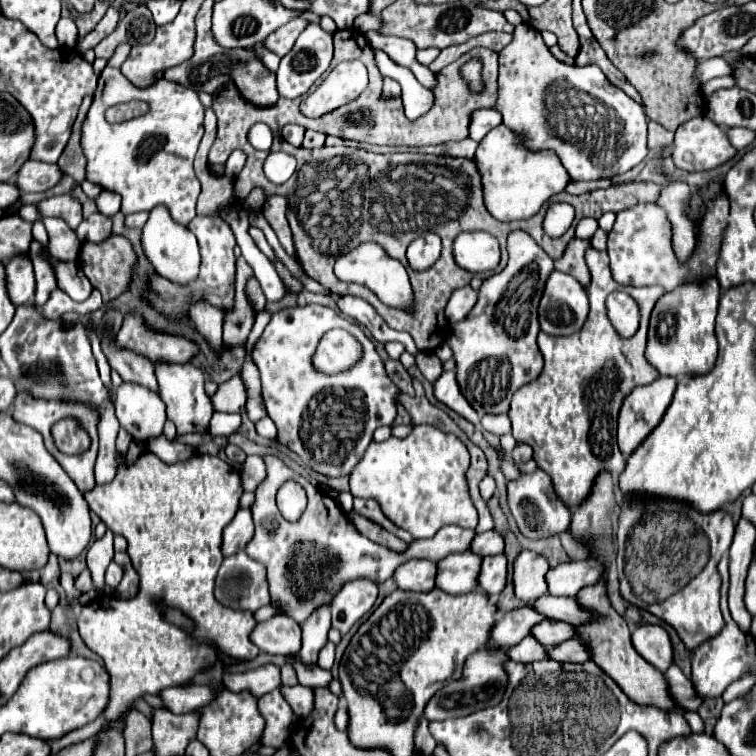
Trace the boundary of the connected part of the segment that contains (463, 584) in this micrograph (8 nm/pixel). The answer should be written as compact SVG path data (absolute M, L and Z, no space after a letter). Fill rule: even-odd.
M463 551L463 553L453 553L441 559L439 573L437 573L437 587L443 591L449 591L453 595L459 593L469 593L475 591L479 581L479 571L481 571L481 555L473 551Z

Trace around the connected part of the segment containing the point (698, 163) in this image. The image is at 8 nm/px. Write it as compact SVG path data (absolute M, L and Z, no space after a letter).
M691 119L675 133L673 163L685 171L709 171L733 159L737 149L729 143L727 131L711 119Z

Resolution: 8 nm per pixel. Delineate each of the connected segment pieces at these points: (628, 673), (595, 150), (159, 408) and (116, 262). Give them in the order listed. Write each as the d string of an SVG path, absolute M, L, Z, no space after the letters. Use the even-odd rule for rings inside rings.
M597 583L593 587L583 587L577 593L577 601L581 603L581 607L593 607L593 611L597 611L601 615L601 623L593 623L589 627L577 627L579 637L585 639L591 647L593 661L601 669L605 669L605 673L617 685L623 687L623 691L625 691L625 695L629 695L629 699L643 703L643 705L659 707L663 711L677 711L677 703L669 695L669 685L667 685L665 675L661 671L657 671L655 667L651 667L651 663L647 663L631 645L629 627L627 627L625 619L621 615L617 615L615 609L609 605L609 599L605 595L605 583Z
M521 23L515 27L513 41L499 53L499 97L495 109L503 115L503 125L523 135L525 145L529 149L551 149L559 155L561 163L569 169L569 175L573 181L591 181L601 177L613 177L617 173L625 173L633 169L637 163L645 159L647 153L641 157L641 149L637 147L637 153L633 153L633 143L613 143L607 141L607 137L643 137L647 145L647 117L639 103L635 103L629 95L625 95L619 87L613 87L609 79L603 75L603 71L597 65L577 67L577 65L565 65L559 59L551 55L547 45L543 43L543 37L537 29L531 29L529 25ZM597 159L615 159L611 165L599 165Z
M121 383L115 393L117 419L123 429L127 429L133 439L147 441L163 433L167 421L165 403L159 395L137 383Z
M109 235L107 239L103 239L99 243L83 241L83 245L81 245L79 267L85 273L85 277L91 281L91 285L103 295L103 303L113 301L117 295L123 295L129 289L135 263L137 263L137 255L135 255L129 239L123 235Z

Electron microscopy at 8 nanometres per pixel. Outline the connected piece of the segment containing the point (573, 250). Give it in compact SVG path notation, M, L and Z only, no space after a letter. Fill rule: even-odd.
M573 237L573 239L569 241L569 245L567 245L565 255L555 261L555 269L573 275L583 287L587 287L591 275L589 275L587 263L585 263L585 251L587 251L589 247L591 247L591 241L589 241L589 239Z

